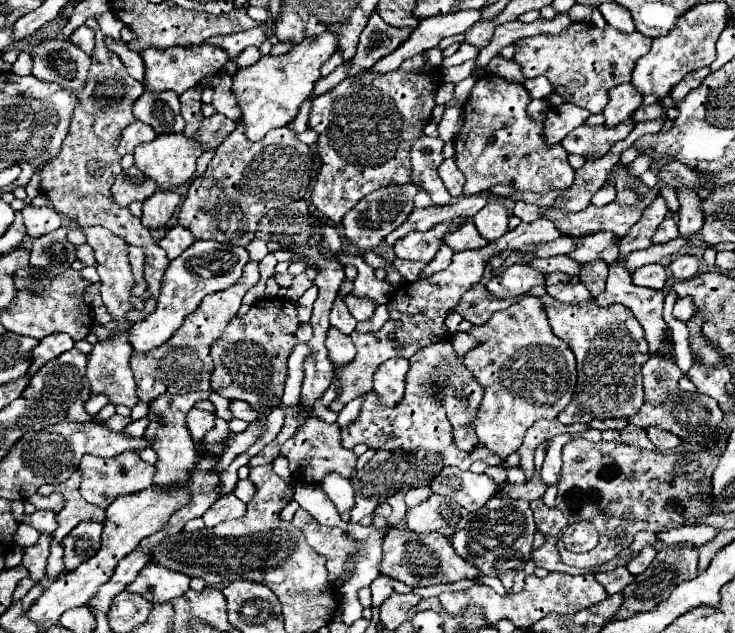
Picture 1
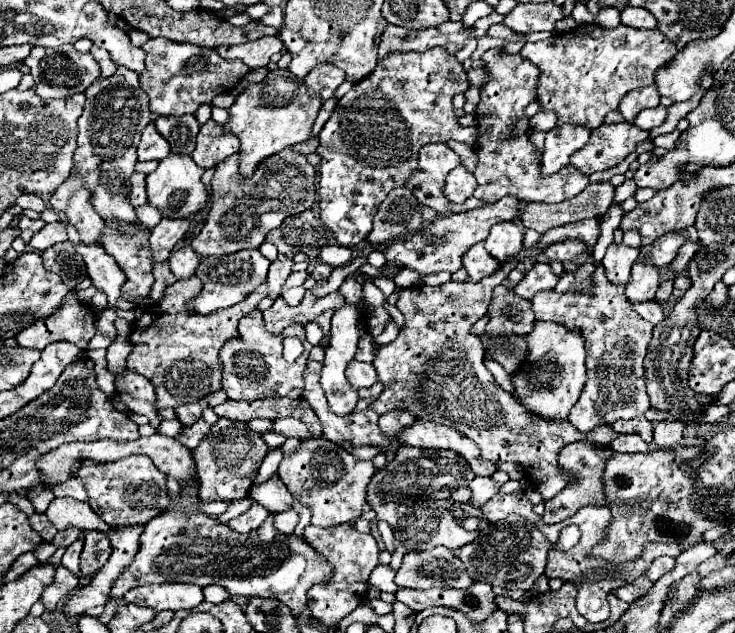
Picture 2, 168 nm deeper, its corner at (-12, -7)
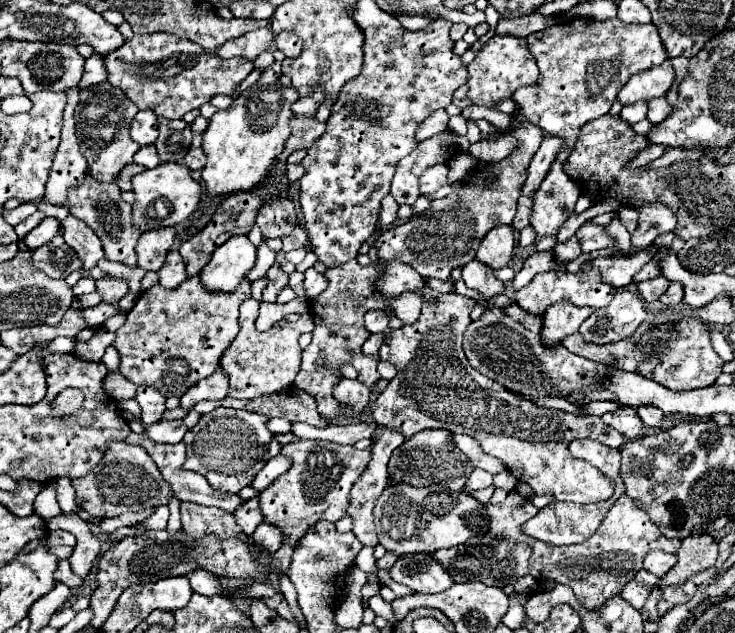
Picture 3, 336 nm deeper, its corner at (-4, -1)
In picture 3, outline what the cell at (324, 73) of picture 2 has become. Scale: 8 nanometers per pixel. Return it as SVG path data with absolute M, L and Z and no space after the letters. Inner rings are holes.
M316 85L316 89L312 89L310 95L300 97L300 99L292 105L292 111L294 111L296 115L314 115L316 109L318 109L318 105L320 105L322 101L324 101L324 91Z

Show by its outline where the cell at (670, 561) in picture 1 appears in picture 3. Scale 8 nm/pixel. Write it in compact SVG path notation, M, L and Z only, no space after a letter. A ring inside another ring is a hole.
M686 581L684 585L672 585L666 587L662 593L662 599L658 603L658 615L664 615L668 609L672 609L674 605L686 601L688 597L692 597L692 593L696 591L696 585L692 581Z

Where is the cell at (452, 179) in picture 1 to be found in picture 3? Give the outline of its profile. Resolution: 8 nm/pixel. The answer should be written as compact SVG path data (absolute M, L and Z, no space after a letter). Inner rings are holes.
M434 165L420 177L420 193L434 193L440 187L448 185L448 167L446 165Z

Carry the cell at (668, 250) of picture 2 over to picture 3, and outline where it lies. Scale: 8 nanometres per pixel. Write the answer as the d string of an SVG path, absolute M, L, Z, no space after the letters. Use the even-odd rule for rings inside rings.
M652 243L646 249L640 249L632 255L616 255L616 257L598 257L594 261L590 261L594 267L598 267L602 271L602 277L606 283L610 283L612 287L620 289L630 285L632 277L652 259L654 251L658 249L656 243Z

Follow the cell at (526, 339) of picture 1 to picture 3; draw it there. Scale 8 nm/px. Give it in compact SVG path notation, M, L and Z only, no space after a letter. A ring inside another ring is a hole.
M568 301L550 305L544 313L544 325L540 329L540 337L544 345L548 347L562 345L564 337L578 333L580 325L584 323L586 317L590 317L592 311L594 311L592 307L576 307Z

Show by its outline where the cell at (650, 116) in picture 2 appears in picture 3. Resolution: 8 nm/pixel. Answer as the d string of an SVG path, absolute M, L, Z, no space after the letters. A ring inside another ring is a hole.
M638 101L638 103L634 103L634 105L628 105L628 107L624 107L622 113L620 113L620 117L622 117L624 121L628 121L630 125L646 119L646 115L648 115L648 105L646 105L644 101Z

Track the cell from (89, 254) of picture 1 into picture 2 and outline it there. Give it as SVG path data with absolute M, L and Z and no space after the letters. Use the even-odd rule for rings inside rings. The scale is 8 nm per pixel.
M80 243L76 245L76 251L84 257L92 285L108 295L108 305L116 305L116 299L120 297L120 287L124 283L124 273L120 273L116 259L100 243Z

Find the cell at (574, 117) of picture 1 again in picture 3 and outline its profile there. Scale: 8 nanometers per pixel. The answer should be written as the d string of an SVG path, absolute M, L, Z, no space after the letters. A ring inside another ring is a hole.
M544 137L540 149L536 151L530 167L528 167L528 179L524 183L524 195L532 195L532 191L536 191L540 187L540 181L544 181L548 167L552 165L556 153L560 153L560 149L564 149L564 139L560 137Z

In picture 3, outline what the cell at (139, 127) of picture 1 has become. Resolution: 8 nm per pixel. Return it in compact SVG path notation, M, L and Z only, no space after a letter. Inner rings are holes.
M138 111L132 127L130 127L130 137L140 145L154 145L156 137L158 137L158 123L156 123L156 115L152 111Z

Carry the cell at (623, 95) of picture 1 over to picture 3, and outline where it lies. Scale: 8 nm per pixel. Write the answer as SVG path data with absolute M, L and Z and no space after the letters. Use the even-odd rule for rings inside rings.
M664 61L662 65L648 69L648 73L644 71L644 73L632 75L628 79L628 83L620 89L618 101L622 105L632 105L638 99L650 101L654 97L662 97L670 89L672 79L674 79L674 69L672 69L670 61Z

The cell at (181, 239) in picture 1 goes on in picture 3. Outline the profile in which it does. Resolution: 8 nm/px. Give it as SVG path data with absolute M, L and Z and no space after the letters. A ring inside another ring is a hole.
M170 251L162 269L158 271L160 275L160 285L168 287L168 289L174 289L178 287L188 275L186 275L186 269L184 269L184 261L180 257L178 251Z

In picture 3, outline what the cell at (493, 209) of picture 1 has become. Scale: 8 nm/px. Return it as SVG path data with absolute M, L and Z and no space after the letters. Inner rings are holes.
M510 225L496 227L486 233L484 241L478 247L476 259L486 263L492 269L500 269L500 267L508 265L508 261L512 259L514 243L516 243L516 237L514 237L514 229Z

